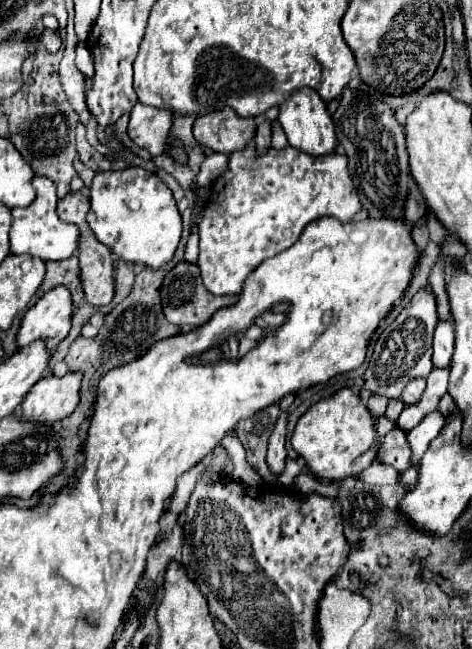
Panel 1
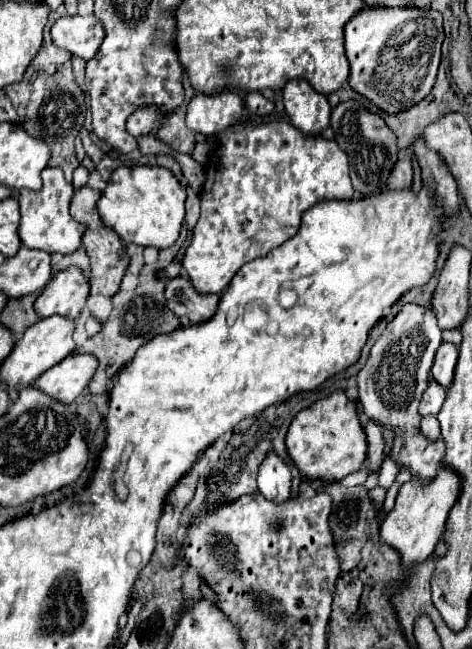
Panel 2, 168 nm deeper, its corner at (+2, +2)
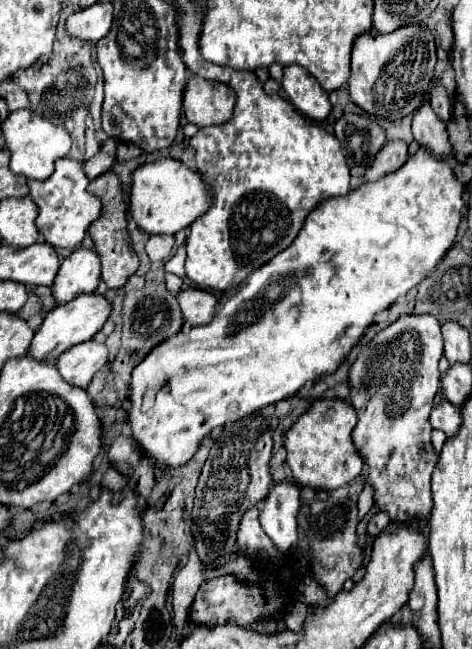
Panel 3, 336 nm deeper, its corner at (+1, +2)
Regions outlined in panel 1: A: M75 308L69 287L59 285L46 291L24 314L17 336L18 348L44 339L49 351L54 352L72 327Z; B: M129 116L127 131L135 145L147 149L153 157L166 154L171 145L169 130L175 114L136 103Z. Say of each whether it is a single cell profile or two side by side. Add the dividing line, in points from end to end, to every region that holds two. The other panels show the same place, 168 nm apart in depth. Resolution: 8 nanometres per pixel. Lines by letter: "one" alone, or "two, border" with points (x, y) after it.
A: one
B: one

